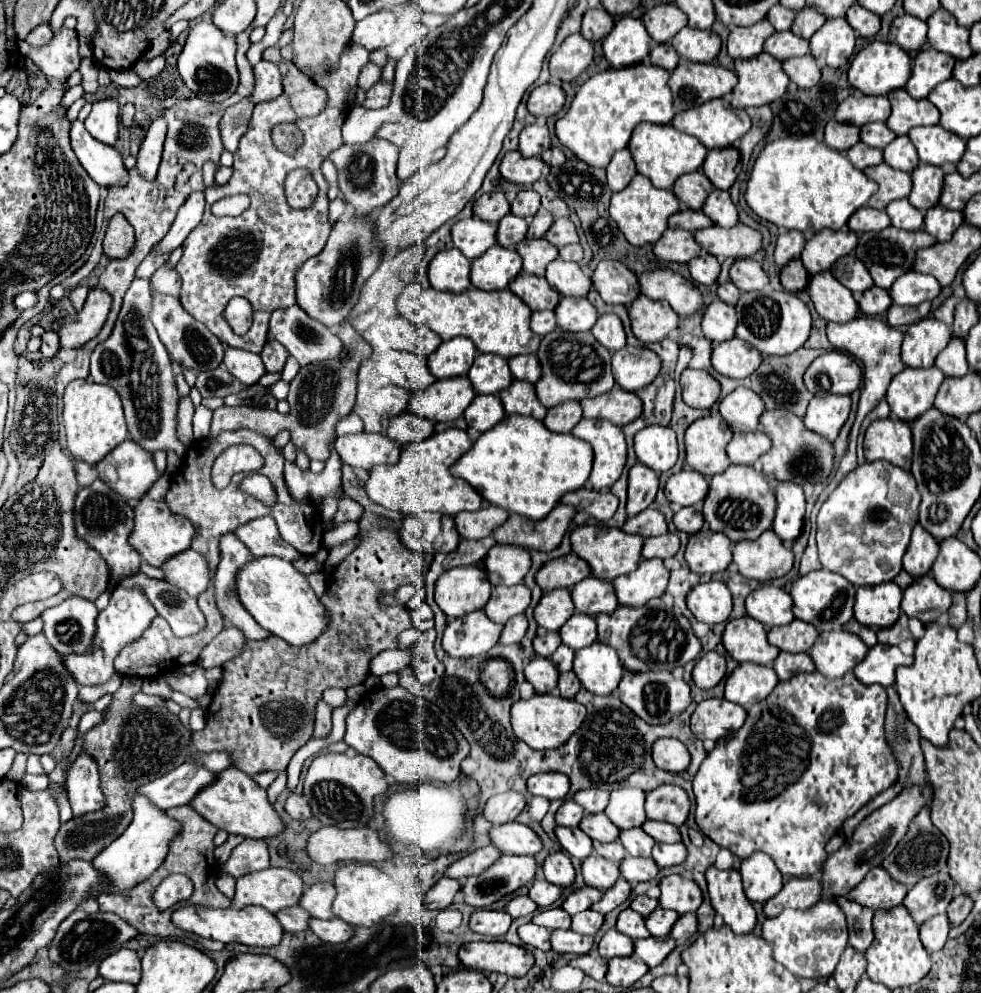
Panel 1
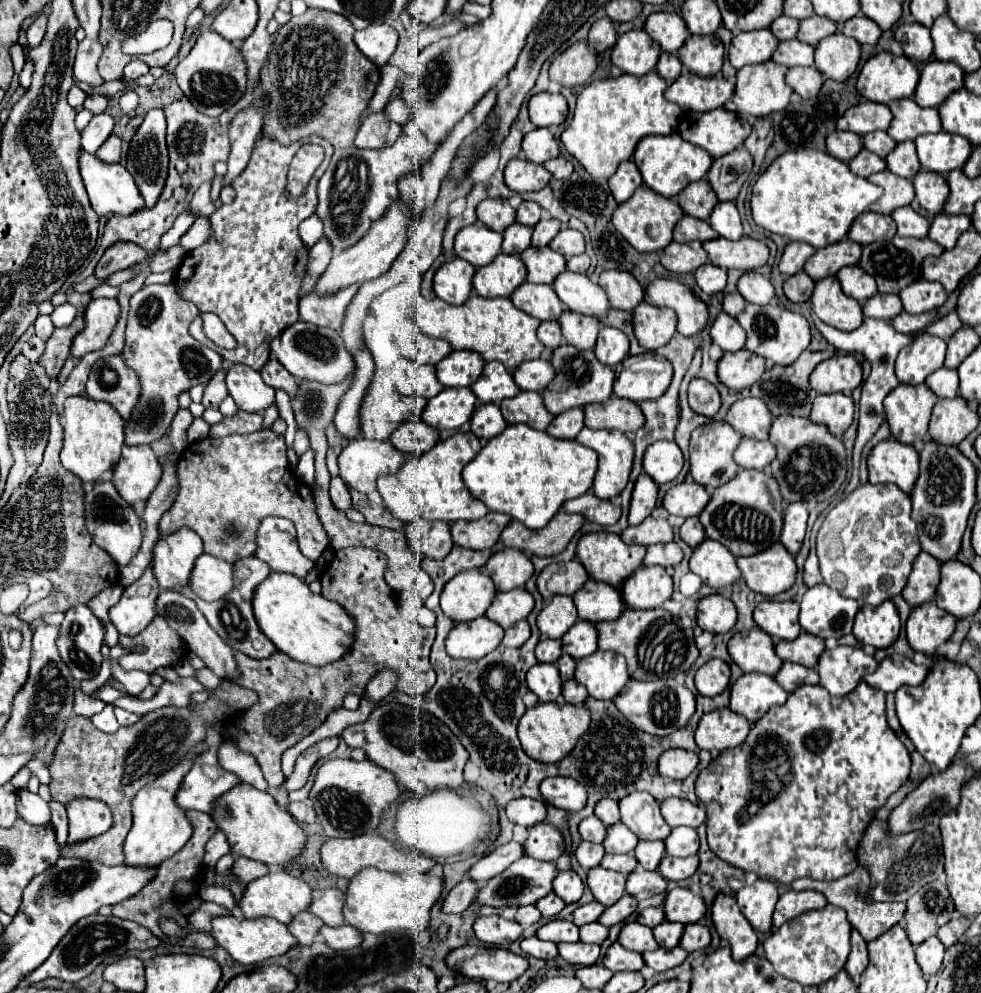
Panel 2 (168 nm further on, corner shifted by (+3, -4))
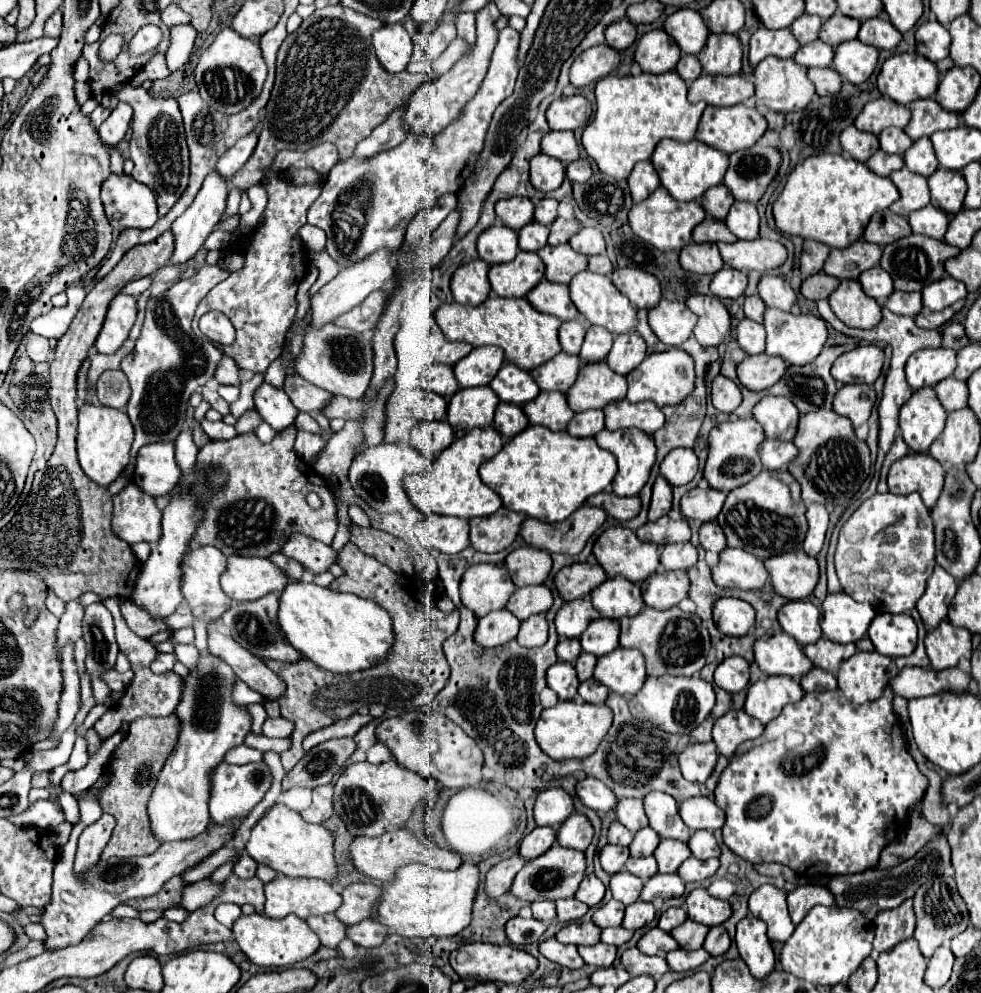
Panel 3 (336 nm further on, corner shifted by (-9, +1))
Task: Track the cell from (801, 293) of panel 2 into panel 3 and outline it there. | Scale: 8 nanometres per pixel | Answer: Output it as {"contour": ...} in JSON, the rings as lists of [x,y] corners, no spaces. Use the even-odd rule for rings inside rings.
{"contour":[[[819,272],[819,274],[809,276],[809,278],[803,280],[801,294],[809,300],[821,300],[821,298],[827,298],[837,286],[839,286],[839,280],[835,276]]]}

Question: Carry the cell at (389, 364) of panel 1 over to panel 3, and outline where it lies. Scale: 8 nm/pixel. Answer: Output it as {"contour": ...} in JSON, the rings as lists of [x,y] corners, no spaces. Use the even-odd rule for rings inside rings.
{"contour":[[[447,364],[429,366],[421,376],[421,386],[443,398],[451,398],[453,392],[459,390],[459,384],[453,374],[453,366],[447,366]]]}

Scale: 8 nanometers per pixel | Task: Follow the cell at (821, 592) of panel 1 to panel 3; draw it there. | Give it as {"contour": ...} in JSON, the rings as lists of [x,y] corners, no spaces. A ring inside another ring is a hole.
{"contour":[[[829,594],[821,606],[821,630],[823,638],[849,644],[867,636],[867,628],[875,618],[875,610],[869,604],[855,602],[849,594]]]}

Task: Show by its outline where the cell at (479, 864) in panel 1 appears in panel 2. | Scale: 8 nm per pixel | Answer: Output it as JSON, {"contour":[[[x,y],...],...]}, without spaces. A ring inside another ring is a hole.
{"contour":[[[509,841],[505,845],[499,845],[495,847],[491,853],[483,855],[469,871],[467,871],[467,877],[471,881],[479,881],[479,883],[485,883],[489,881],[491,877],[503,873],[503,869],[507,869],[513,861],[521,859],[523,857],[523,847],[521,843],[517,841]]]}

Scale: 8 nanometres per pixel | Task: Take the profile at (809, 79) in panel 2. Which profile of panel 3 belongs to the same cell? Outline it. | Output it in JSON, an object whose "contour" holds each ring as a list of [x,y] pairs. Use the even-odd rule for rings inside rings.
{"contour":[[[809,68],[809,80],[815,84],[815,90],[819,96],[833,96],[841,90],[841,84],[843,84],[841,76],[833,68]]]}

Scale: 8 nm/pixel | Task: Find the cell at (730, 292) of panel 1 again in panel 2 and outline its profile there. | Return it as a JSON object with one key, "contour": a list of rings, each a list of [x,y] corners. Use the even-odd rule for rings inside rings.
{"contour":[[[725,293],[723,311],[731,317],[737,317],[745,309],[745,299],[739,293]]]}

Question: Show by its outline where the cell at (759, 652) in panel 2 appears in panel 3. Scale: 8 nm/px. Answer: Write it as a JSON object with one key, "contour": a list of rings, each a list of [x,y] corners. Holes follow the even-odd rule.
{"contour":[[[779,632],[755,642],[755,662],[767,676],[789,676],[799,680],[813,664],[789,634]]]}

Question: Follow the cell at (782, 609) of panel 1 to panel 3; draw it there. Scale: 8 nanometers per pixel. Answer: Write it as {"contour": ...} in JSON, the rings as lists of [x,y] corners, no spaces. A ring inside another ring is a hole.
{"contour":[[[805,600],[787,602],[785,606],[781,606],[777,614],[781,628],[789,636],[793,636],[801,646],[815,644],[823,636],[819,626],[819,616],[821,616],[819,608]]]}

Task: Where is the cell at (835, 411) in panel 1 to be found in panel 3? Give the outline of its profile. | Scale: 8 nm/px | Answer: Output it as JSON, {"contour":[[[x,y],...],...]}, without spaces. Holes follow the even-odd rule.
{"contour":[[[843,384],[835,394],[833,410],[839,416],[847,416],[853,422],[853,428],[865,424],[875,406],[877,392],[869,384]]]}

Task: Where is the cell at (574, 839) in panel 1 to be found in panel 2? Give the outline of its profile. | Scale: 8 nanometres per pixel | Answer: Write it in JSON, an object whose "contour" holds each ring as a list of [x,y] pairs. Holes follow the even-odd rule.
{"contour":[[[581,841],[581,843],[579,843],[579,847],[575,849],[575,857],[577,857],[579,865],[581,865],[585,871],[589,871],[591,867],[599,865],[599,861],[601,861],[601,857],[603,857],[603,855],[605,855],[603,845],[589,843],[589,841]]]}

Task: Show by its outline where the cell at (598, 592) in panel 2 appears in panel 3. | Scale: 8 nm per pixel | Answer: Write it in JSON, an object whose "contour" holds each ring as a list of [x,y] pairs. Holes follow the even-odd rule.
{"contour":[[[621,576],[605,580],[591,592],[591,602],[601,612],[603,618],[623,618],[635,616],[643,608],[641,588]]]}

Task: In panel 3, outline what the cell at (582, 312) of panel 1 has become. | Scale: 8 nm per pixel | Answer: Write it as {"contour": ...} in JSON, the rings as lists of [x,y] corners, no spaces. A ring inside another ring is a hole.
{"contour":[[[589,326],[587,336],[585,336],[585,342],[583,342],[583,348],[579,352],[579,358],[585,364],[605,362],[611,346],[613,346],[613,334],[609,334],[601,326]]]}

